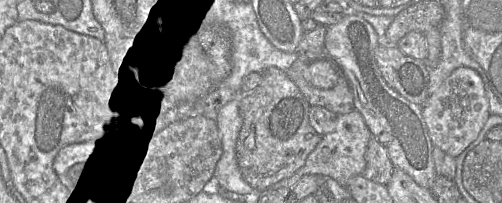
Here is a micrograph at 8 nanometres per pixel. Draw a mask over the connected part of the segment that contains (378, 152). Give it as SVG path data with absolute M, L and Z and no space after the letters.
M372 136L365 153L366 167L362 173L367 179L387 185L391 179L394 165L389 159L387 149Z

